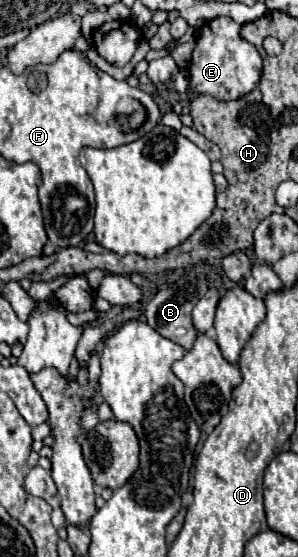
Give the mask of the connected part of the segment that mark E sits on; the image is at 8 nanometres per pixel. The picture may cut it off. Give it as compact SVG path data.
M217 16L203 24L195 36L195 50L189 62L189 90L193 96L207 94L215 100L239 100L259 86L263 60L253 44L241 38L241 24L229 16Z

